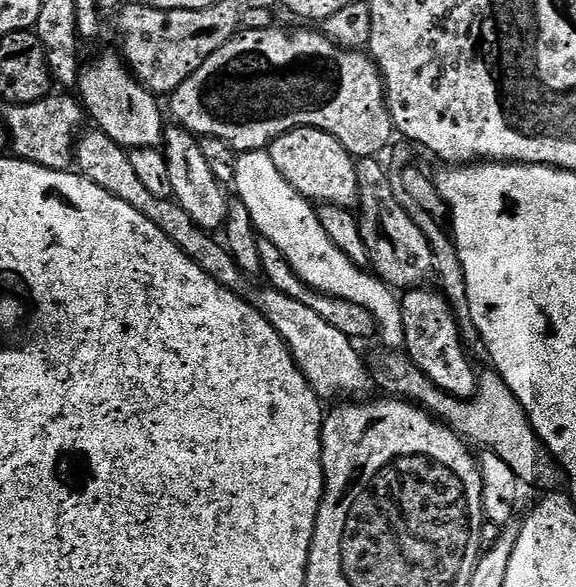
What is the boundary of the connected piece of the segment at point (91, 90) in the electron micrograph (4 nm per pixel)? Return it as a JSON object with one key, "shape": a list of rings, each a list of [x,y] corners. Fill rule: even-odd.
{"shape":[[[117,53],[114,54],[106,54],[103,58],[96,59],[87,70],[85,67],[81,71],[80,77],[77,79],[76,90],[82,93],[80,102],[85,113],[89,117],[90,114],[94,117],[95,124],[93,125],[99,131],[108,135],[127,151],[161,147],[164,142],[164,125],[162,126],[162,110],[158,107],[159,99],[131,74],[130,67],[126,65],[125,61]]]}

